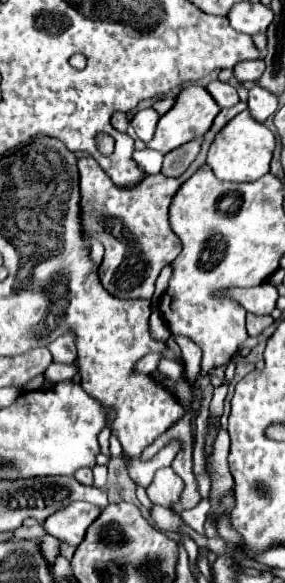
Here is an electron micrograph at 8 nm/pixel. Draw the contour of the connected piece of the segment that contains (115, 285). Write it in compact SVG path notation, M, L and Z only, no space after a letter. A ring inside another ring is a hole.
M245 102L235 104L233 108L225 108L217 114L211 130L205 134L203 148L199 156L193 160L189 170L181 174L179 178L165 178L163 174L150 175L143 184L139 184L133 190L119 190L111 178L99 168L99 164L83 156L79 160L79 172L81 172L81 218L83 218L83 230L85 236L93 234L97 240L105 244L105 256L101 262L101 282L107 288L109 294L117 298L151 298L155 290L155 280L159 272L175 260L179 254L179 240L175 232L171 232L169 226L169 204L175 196L175 192L181 188L185 180L193 176L193 172L205 162L207 150L211 142L215 140L217 132L239 112L247 108Z

